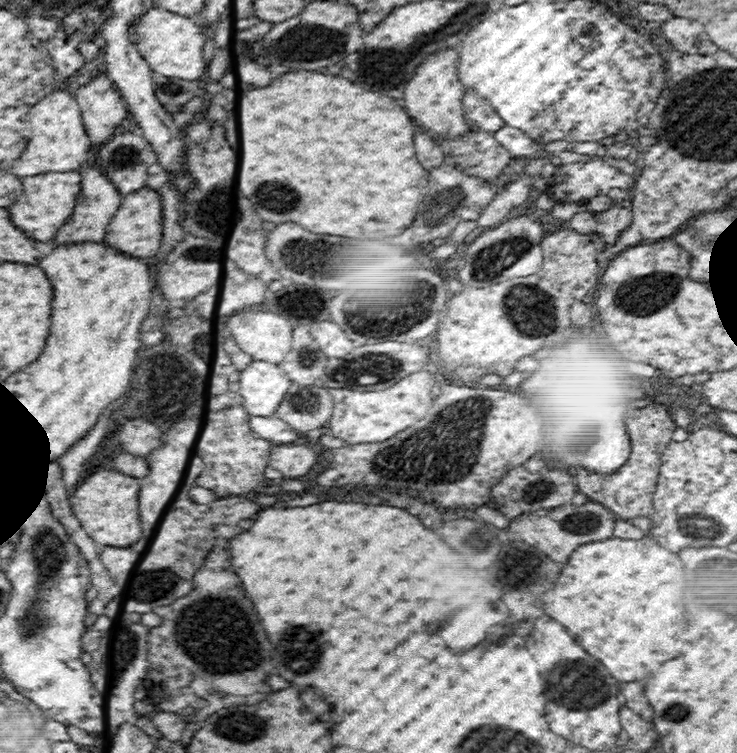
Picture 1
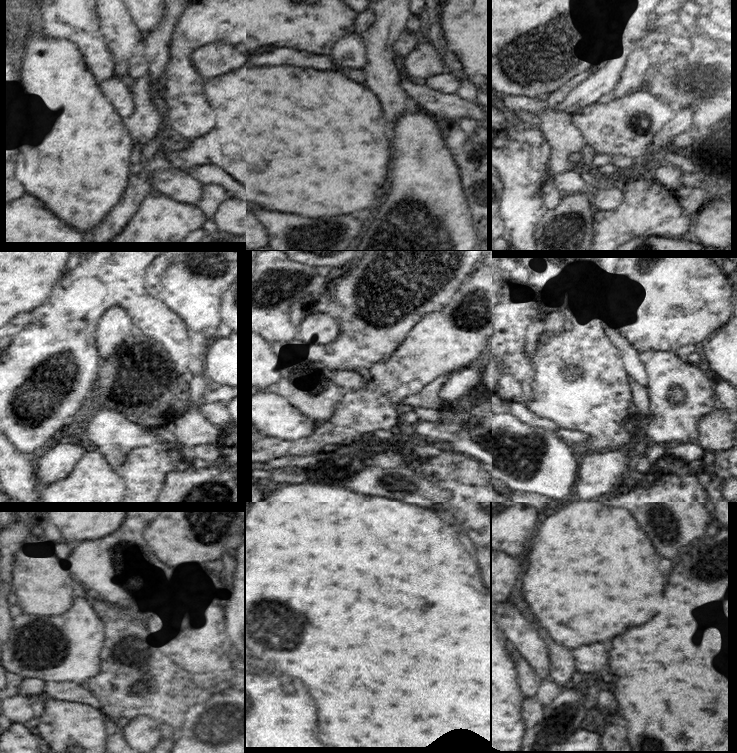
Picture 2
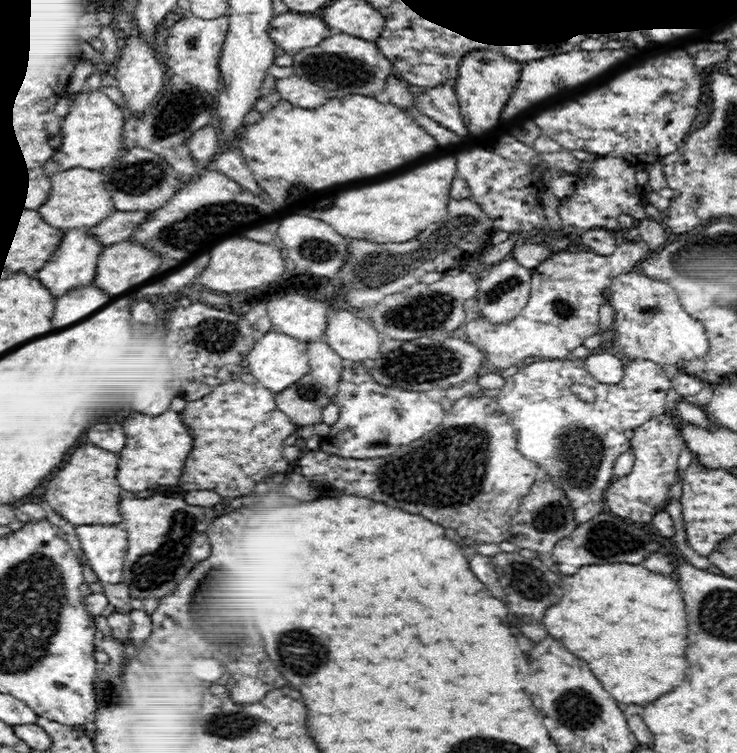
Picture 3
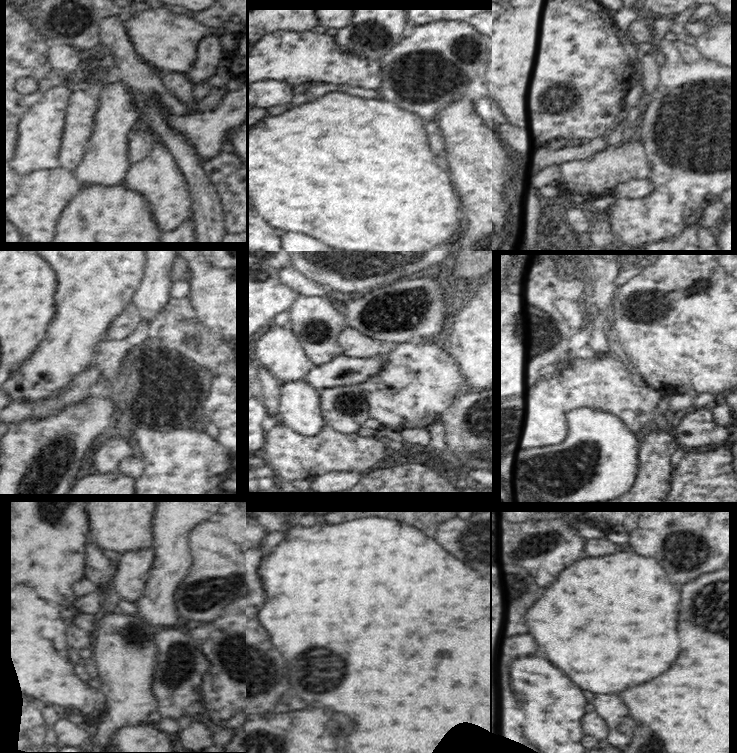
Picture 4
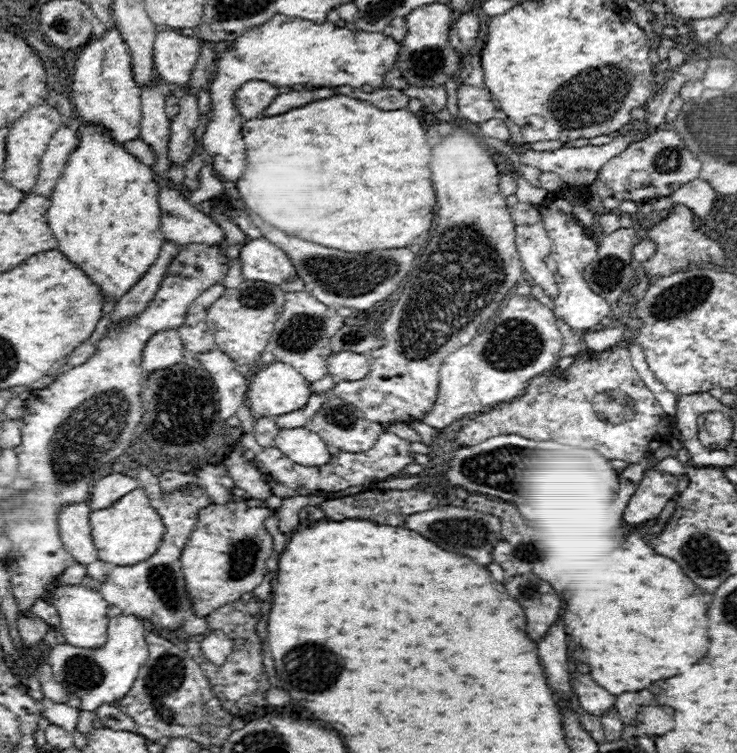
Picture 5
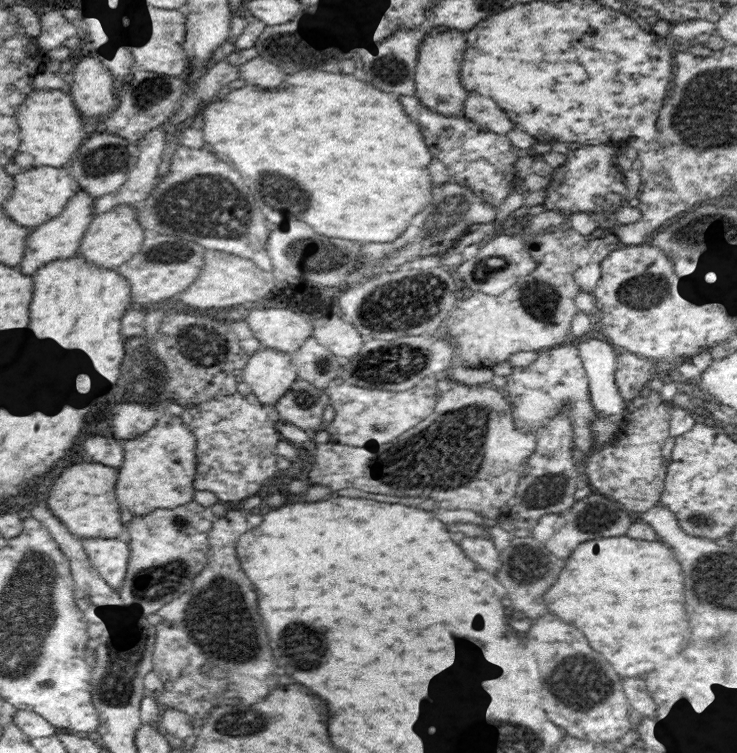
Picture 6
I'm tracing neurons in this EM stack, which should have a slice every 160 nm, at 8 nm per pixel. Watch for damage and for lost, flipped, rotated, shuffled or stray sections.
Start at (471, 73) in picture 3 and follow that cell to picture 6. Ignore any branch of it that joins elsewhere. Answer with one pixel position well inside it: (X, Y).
(437, 85)

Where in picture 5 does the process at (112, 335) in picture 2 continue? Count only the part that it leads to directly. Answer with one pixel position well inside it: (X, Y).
(165, 350)

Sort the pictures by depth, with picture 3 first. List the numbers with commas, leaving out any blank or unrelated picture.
3, 6, 1, 4, 5, 2

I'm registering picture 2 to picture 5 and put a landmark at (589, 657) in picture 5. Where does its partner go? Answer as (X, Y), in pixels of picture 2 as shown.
(542, 612)

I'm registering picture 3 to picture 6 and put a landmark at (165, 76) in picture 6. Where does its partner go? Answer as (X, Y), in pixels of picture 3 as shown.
(206, 90)

